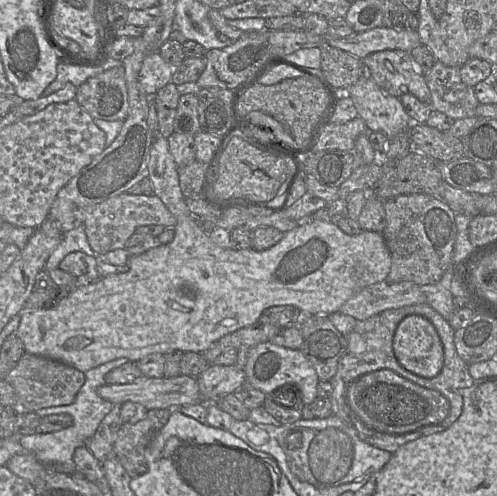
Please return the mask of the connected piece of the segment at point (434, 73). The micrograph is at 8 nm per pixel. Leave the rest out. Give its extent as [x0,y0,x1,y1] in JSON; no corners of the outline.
[424,61,480,120]

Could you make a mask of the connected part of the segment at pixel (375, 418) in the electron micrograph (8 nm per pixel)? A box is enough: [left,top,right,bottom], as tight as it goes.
[347,370,449,436]

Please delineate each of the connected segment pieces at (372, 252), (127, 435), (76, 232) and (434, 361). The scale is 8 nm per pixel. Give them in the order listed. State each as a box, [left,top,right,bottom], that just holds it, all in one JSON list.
[[15,132,391,373],[114,409,171,478],[45,225,106,272],[393,315,443,378]]

